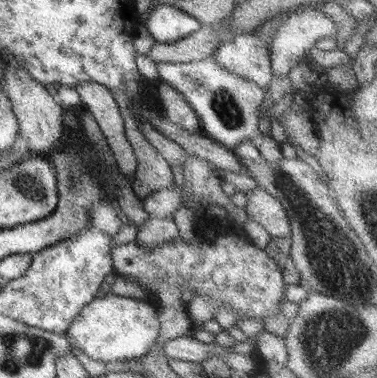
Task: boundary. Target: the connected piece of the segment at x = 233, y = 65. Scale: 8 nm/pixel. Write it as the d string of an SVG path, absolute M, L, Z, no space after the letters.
M241 33L232 35L226 39L214 53L217 63L233 75L238 75L247 81L252 81L255 85L263 88L266 92L269 89L274 73L270 62L269 43L264 43L258 35L253 33Z

